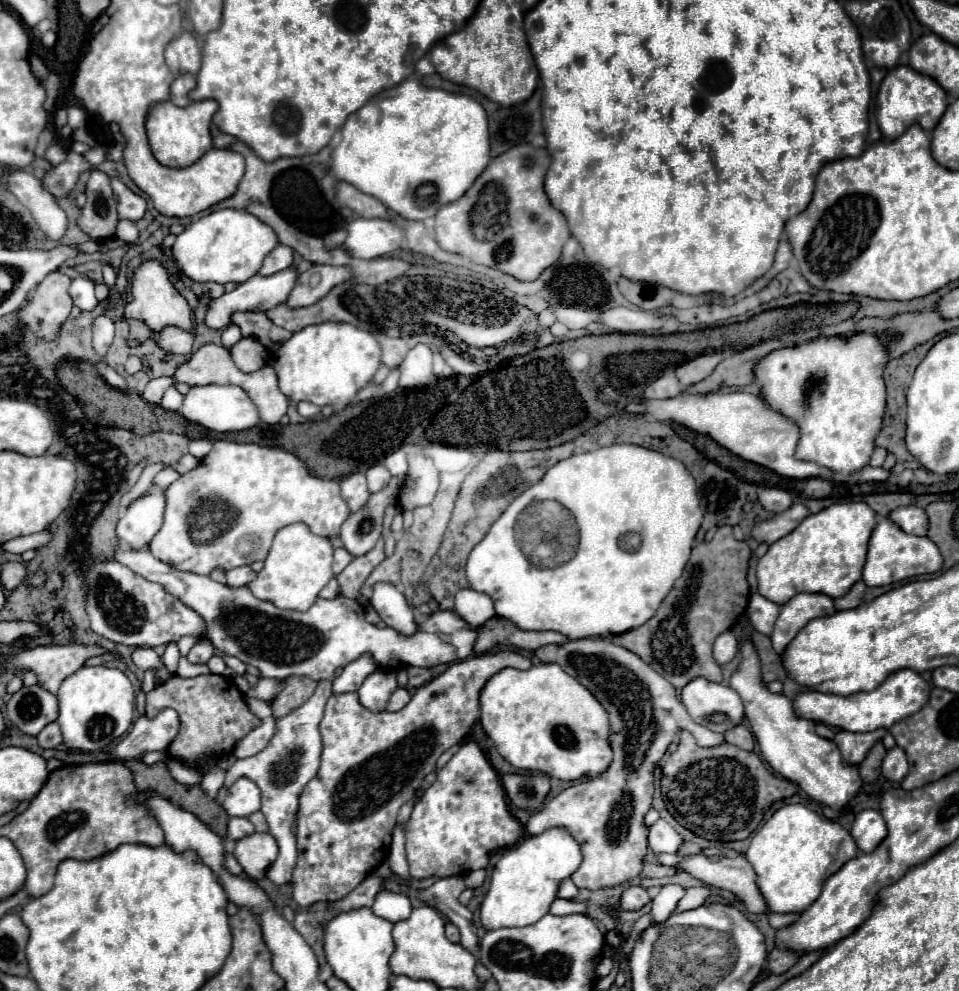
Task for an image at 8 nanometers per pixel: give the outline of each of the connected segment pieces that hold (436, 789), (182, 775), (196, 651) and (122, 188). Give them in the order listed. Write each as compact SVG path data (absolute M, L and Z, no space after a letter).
M465 742L461 750L437 772L435 782L423 794L423 798L413 806L413 814L405 824L405 850L409 862L409 874L417 880L421 878L443 878L443 876L465 876L473 870L487 868L493 852L509 848L523 836L523 826L509 814L505 804L505 790L499 774L487 762L485 754L475 742Z
M177 758L169 760L169 768L171 768L171 776L175 780L179 780L181 784L199 784L201 782L201 774L195 768L179 762Z
M201 638L201 640L189 650L187 658L189 658L189 662L193 662L193 664L205 664L205 662L213 656L213 650L215 650L215 646L213 646L207 638Z
M119 178L111 180L113 184L113 194L117 198L117 210L119 210L119 218L127 218L127 220L141 220L145 214L145 198L131 192Z

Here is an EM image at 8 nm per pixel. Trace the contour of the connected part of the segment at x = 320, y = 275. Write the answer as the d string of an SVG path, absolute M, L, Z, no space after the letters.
M327 264L311 266L307 272L299 276L297 286L293 288L287 304L291 304L293 308L311 306L317 300L321 300L333 286L345 280L351 280L349 266L327 266Z

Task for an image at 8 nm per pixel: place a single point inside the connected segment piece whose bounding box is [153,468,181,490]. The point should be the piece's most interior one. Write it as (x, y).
(165, 477)

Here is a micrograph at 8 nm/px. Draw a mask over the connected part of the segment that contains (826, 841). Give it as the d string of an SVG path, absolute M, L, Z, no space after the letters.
M787 804L755 832L743 854L755 868L759 890L771 912L803 912L821 894L823 882L835 874L847 860L857 856L853 836L837 822L831 822L803 804Z

